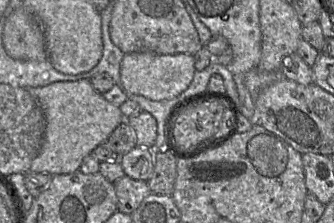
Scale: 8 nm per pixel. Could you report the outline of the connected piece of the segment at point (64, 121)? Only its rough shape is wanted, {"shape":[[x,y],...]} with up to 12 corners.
{"shape":[[91,79],[24,89],[46,119],[31,172],[77,171],[125,120]]}

